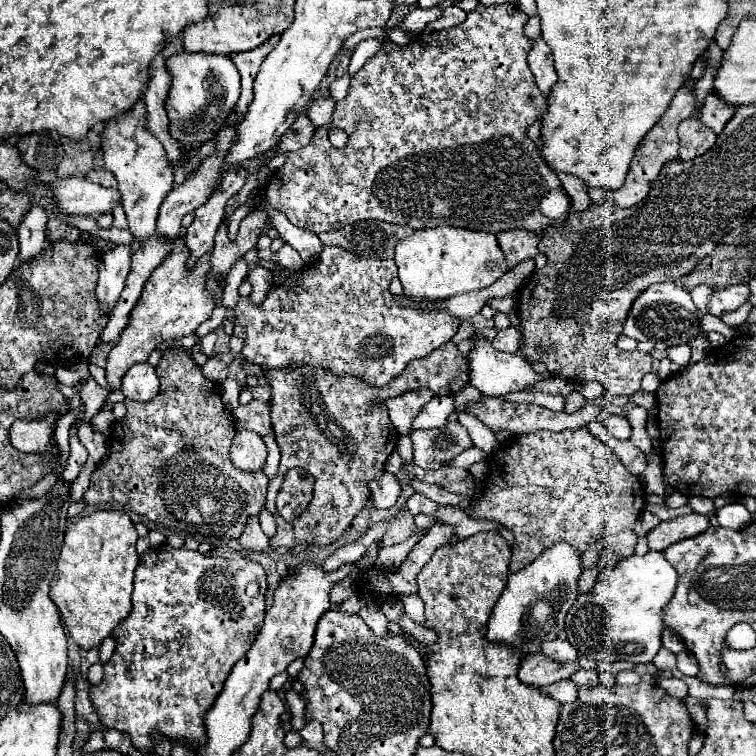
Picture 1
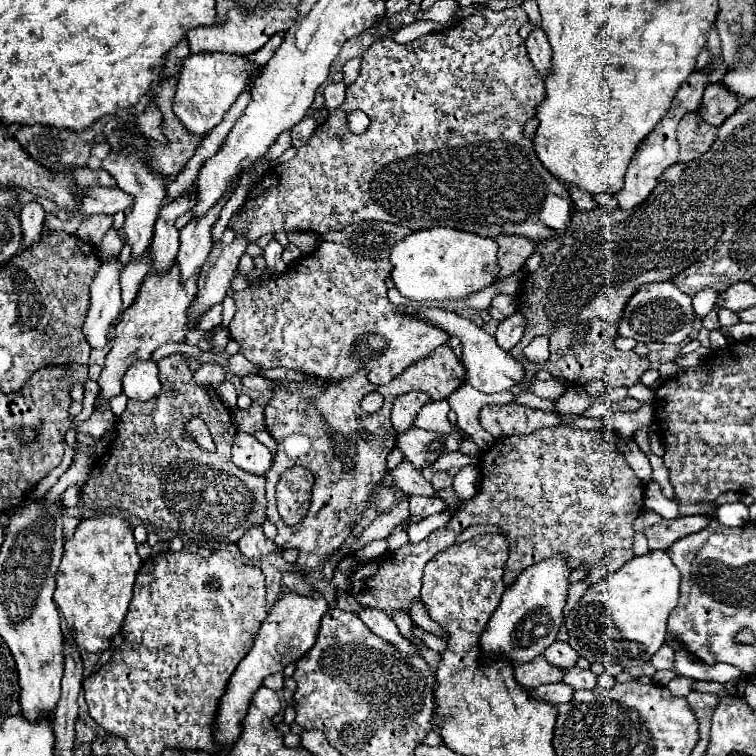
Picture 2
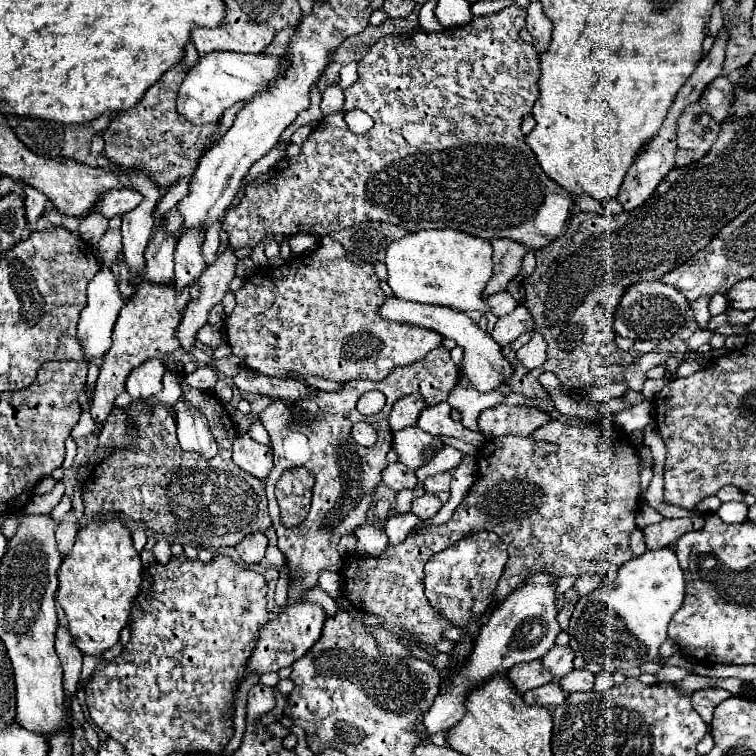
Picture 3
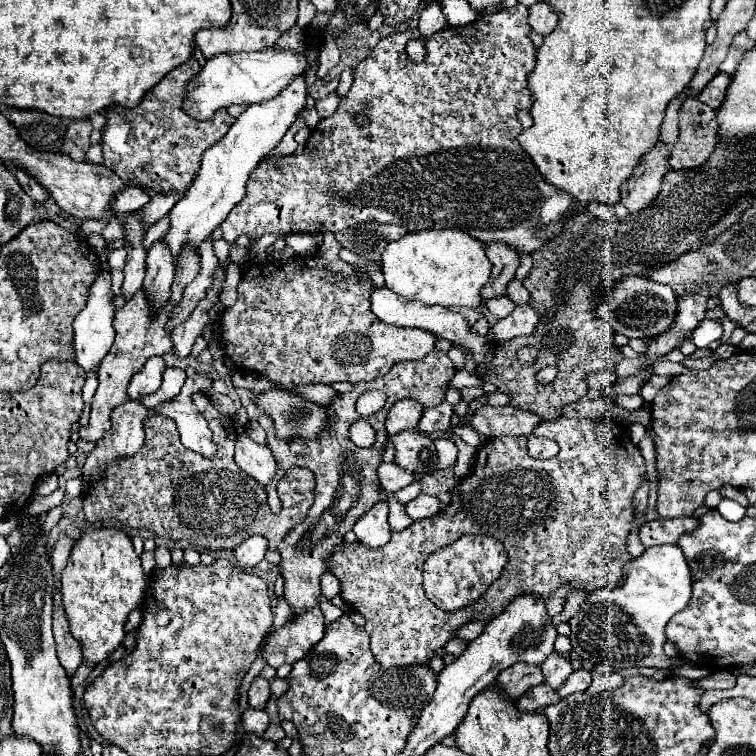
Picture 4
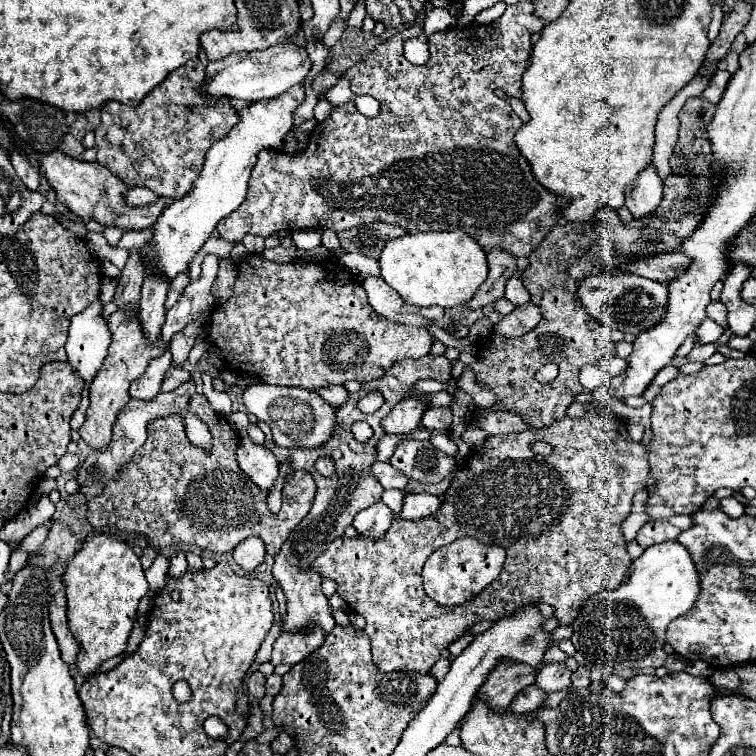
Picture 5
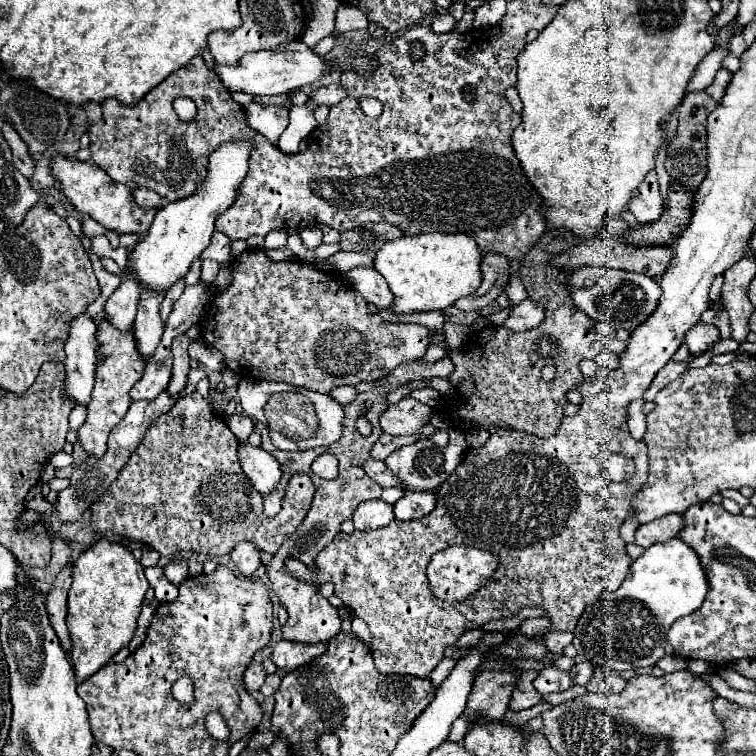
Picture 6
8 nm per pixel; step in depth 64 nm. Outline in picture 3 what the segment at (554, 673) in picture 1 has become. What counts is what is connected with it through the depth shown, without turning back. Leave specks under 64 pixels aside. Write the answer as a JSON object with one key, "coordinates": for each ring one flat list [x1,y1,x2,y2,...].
{"coordinates":[[542,660,512,666,508,672,508,678,512,680,512,684,516,686,516,690,520,694,524,694,526,690,532,690,532,688,540,688,554,680,554,676,544,668]]}

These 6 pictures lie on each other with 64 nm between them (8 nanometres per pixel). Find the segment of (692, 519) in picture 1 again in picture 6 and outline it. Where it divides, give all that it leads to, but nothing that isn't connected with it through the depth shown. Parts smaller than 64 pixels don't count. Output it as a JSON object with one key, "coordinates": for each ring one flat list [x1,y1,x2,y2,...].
{"coordinates":[[664,516,660,520,652,520,638,528,636,544,648,548,656,542,668,542,670,538,676,538,684,526,684,516]]}

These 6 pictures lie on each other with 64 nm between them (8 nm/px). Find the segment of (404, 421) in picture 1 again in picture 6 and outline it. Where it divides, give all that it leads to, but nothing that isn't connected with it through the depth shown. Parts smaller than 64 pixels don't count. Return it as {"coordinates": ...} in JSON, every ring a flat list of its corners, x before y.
{"coordinates":[[404,398,404,400,392,404,380,416,380,428,392,436,416,434,428,422,428,416,432,416,430,406,426,406,414,398]]}

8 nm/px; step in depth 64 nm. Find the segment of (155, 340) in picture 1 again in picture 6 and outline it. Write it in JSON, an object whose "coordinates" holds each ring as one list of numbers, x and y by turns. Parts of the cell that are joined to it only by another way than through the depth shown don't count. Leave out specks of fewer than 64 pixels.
{"coordinates":[[102,320,98,324,98,340,100,340,100,364,98,364,98,372,96,372,92,400,88,402,88,418,78,428,80,444,84,446,84,450,90,456,96,456,96,458,104,456,110,430,122,420,124,412,128,410,128,404,132,402,128,392,140,380,144,366,148,364,148,358,144,358,136,350,136,338,134,338,132,328,122,332,118,328,112,328,110,320]]}

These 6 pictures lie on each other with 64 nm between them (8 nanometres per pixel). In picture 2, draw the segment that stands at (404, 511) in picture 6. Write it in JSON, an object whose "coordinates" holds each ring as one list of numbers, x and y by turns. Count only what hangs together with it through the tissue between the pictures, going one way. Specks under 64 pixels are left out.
{"coordinates":[[410,496,410,514,418,514,422,518,432,516,436,512,446,512,448,506,440,498,426,498,426,496]]}

